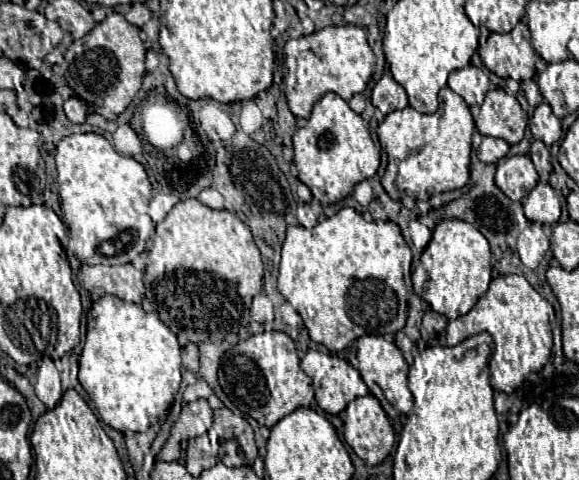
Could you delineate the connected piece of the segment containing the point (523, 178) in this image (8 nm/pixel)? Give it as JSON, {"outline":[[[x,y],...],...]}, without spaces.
{"outline":[[[511,155],[497,163],[495,183],[507,197],[511,197],[511,201],[521,201],[537,185],[537,181],[539,175],[529,155]]]}

